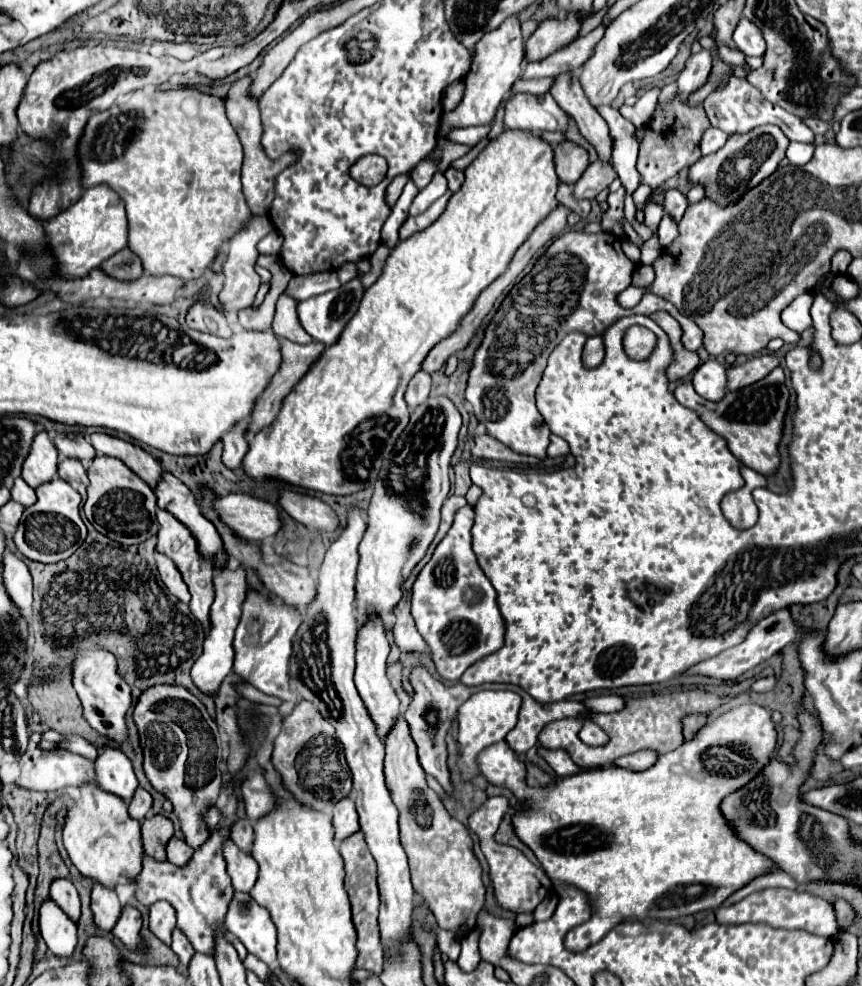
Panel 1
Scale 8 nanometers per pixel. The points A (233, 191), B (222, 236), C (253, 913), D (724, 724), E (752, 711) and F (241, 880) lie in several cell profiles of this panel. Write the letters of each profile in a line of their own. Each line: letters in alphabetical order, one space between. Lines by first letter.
A B
C
D E
F

